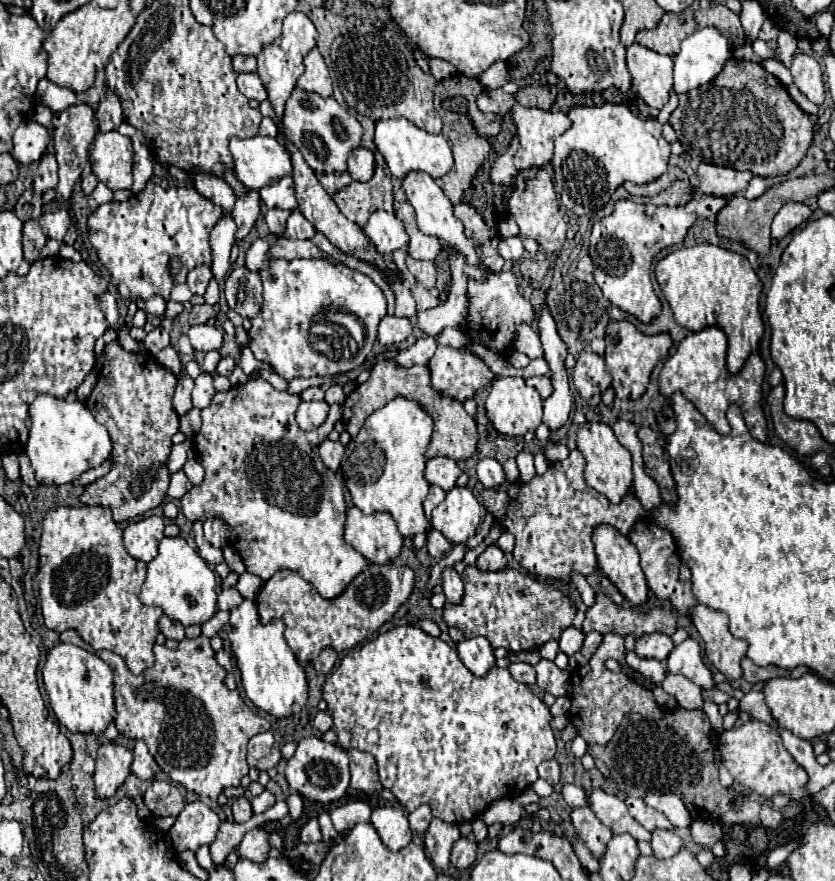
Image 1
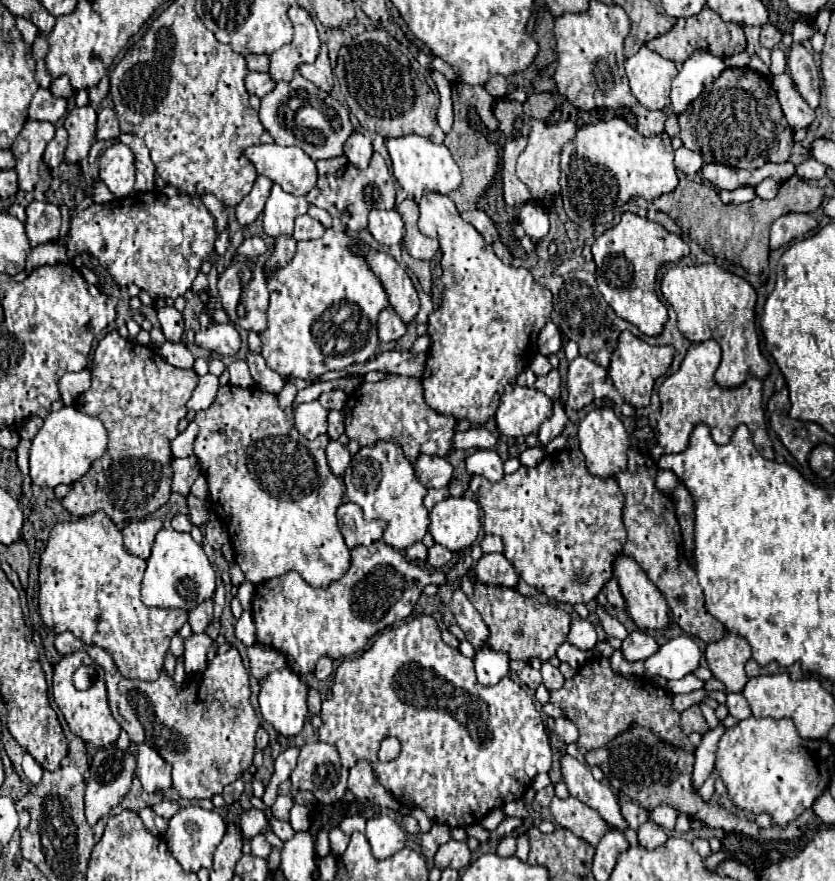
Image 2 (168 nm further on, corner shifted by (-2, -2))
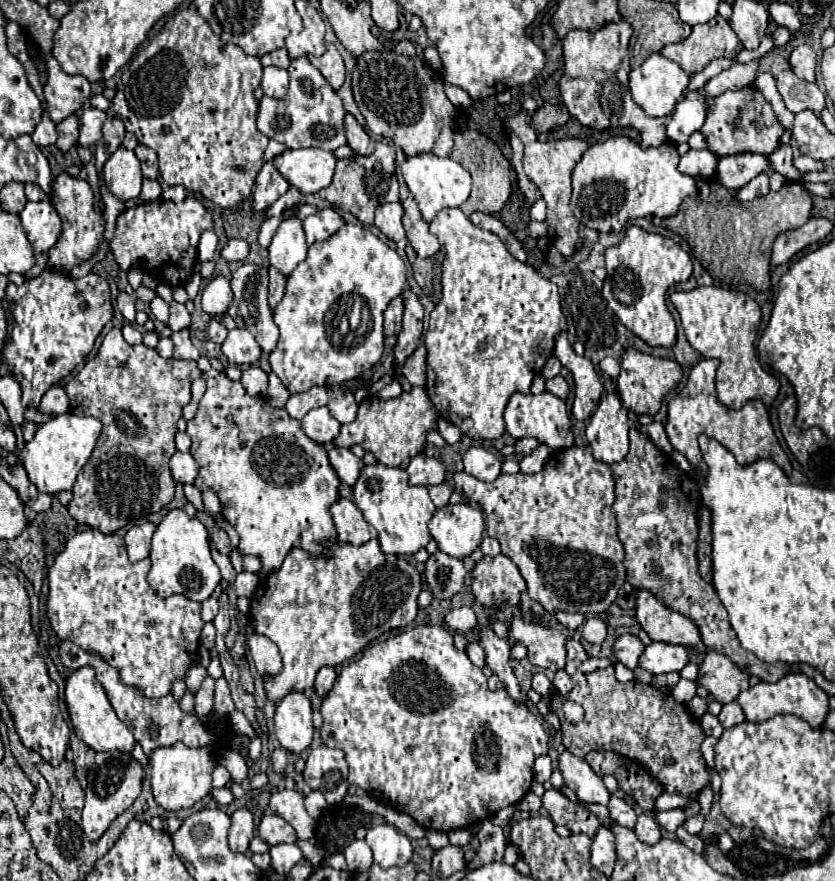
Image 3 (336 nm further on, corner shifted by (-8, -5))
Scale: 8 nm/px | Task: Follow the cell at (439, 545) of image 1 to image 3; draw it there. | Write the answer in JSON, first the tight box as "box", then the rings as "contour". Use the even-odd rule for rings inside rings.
{"box":[425,551,465,599],"contour":[[[435,551],[425,563],[425,581],[431,593],[439,599],[453,597],[461,591],[465,579],[465,567],[461,559],[449,557],[443,551]]]}

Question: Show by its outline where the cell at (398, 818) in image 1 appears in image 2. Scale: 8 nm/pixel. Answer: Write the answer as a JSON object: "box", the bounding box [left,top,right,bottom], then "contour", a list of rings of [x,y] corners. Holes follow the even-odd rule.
{"box":[365,816,405,860],"contour":[[[389,816],[367,820],[365,836],[371,844],[371,852],[377,860],[385,860],[405,848],[405,830]]]}

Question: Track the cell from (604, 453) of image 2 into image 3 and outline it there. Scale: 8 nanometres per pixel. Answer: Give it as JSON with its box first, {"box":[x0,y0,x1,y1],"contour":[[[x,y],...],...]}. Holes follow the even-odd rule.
{"box":[587,395,629,465],"contour":[[[607,395],[587,423],[587,441],[595,461],[613,465],[629,453],[629,419],[617,395]]]}

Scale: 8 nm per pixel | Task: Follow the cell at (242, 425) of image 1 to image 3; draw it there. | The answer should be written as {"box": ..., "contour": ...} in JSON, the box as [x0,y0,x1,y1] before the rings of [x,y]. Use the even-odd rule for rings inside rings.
{"box":[187,375,339,579],"contour":[[[219,375],[215,379],[207,379],[207,391],[203,395],[203,399],[199,401],[199,409],[197,409],[197,415],[187,421],[187,435],[191,437],[193,445],[191,445],[191,455],[195,457],[195,461],[199,463],[199,475],[195,479],[195,485],[199,489],[205,489],[205,487],[213,487],[221,499],[221,513],[223,517],[235,527],[235,531],[239,533],[241,541],[239,541],[239,551],[243,555],[253,555],[261,561],[261,571],[259,571],[259,579],[265,579],[269,573],[275,573],[279,567],[281,567],[281,561],[285,561],[287,553],[295,547],[299,549],[305,549],[309,551],[311,557],[319,557],[321,553],[325,553],[325,541],[337,541],[337,531],[335,531],[335,525],[333,525],[333,519],[331,519],[331,505],[339,499],[339,477],[335,473],[335,469],[331,467],[329,459],[327,459],[327,451],[317,445],[315,441],[311,441],[303,431],[301,431],[301,423],[297,419],[291,419],[289,413],[285,409],[277,409],[277,407],[271,407],[269,401],[265,397],[253,397],[249,395],[241,381],[231,381],[227,379],[225,375]]]}

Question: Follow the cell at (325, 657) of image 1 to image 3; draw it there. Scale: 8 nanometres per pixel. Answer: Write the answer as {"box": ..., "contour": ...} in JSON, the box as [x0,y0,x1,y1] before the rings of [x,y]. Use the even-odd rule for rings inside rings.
{"box":[315,667,337,695],"contour":[[[323,667],[323,669],[319,669],[317,679],[315,679],[315,691],[317,691],[319,695],[325,695],[327,691],[331,691],[331,687],[333,687],[333,683],[335,683],[335,677],[337,677],[337,673],[335,673],[333,667]]]}

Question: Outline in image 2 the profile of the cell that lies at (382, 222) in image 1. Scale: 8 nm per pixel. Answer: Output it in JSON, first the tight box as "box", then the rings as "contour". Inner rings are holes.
{"box":[369,210,405,246],"contour":[[[371,210],[369,214],[369,232],[379,244],[391,246],[399,244],[405,234],[403,220],[397,210]]]}

